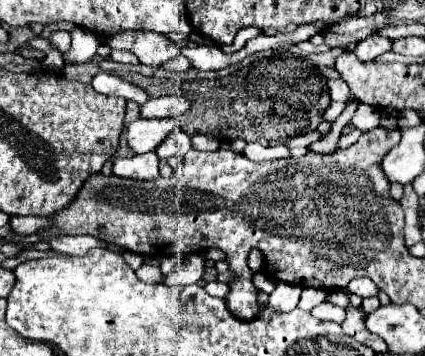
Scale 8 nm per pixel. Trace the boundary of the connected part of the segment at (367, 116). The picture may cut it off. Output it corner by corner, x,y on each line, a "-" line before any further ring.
359,103
353,118
349,124
354,125
362,132
370,131
380,126
380,112
371,105

